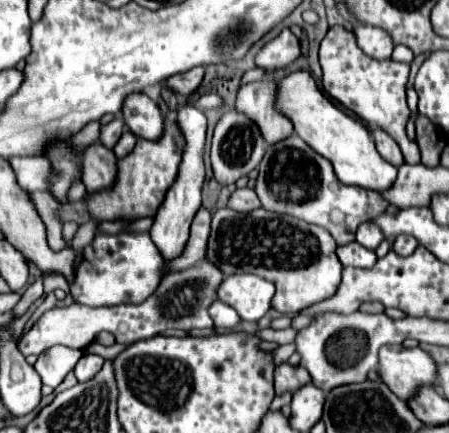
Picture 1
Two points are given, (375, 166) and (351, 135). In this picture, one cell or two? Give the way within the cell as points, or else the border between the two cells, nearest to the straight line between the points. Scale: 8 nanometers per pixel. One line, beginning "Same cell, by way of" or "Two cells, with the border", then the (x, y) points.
Same cell, by way of (362, 161)

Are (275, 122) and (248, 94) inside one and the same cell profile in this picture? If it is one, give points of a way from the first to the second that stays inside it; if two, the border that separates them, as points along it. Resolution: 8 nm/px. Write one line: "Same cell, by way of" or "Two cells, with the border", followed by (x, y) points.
Same cell, by way of (267, 123), (255, 108)

